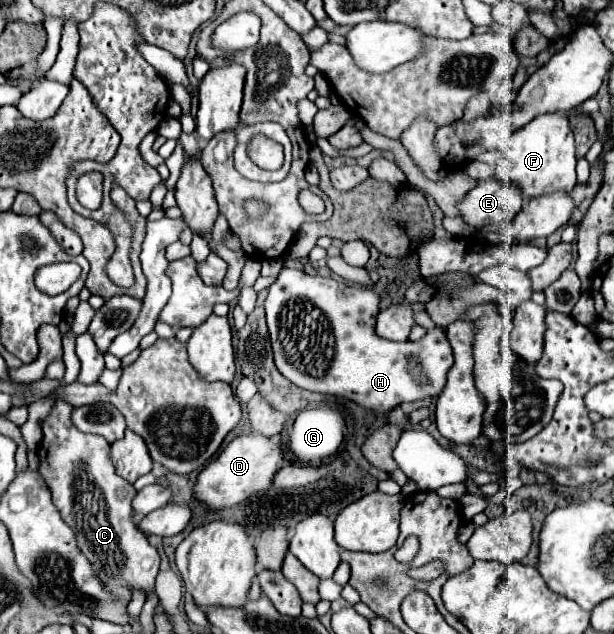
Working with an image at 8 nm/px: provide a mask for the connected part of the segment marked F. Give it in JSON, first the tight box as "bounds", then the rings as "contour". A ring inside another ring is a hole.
{"bounds":[493,113,575,197],"contour":[[[545,113],[511,135],[509,149],[503,153],[495,167],[493,179],[505,183],[517,183],[523,197],[539,197],[555,191],[573,191],[575,187],[575,141],[567,117],[559,113]]]}

